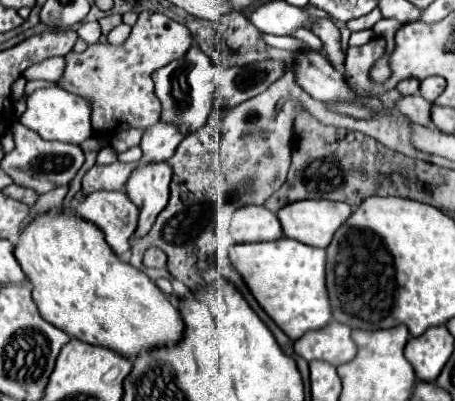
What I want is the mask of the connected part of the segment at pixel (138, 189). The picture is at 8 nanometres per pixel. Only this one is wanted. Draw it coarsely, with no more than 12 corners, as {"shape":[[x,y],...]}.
{"shape":[[139,165],[127,195],[141,211],[135,237],[145,235],[167,205],[173,169]]}

